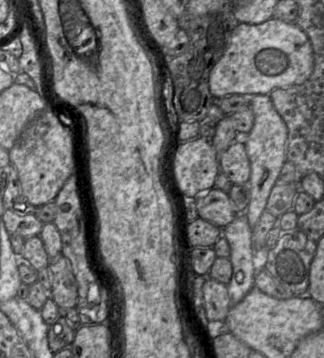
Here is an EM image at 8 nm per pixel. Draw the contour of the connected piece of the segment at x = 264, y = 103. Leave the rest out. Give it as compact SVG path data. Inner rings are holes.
M269 94L250 97L250 108L254 114L254 124L251 131L243 139L245 150L250 162L250 201L244 212L248 224L253 230L256 226L269 197L276 184L280 171L286 160L286 142L288 137L287 126L275 109Z

